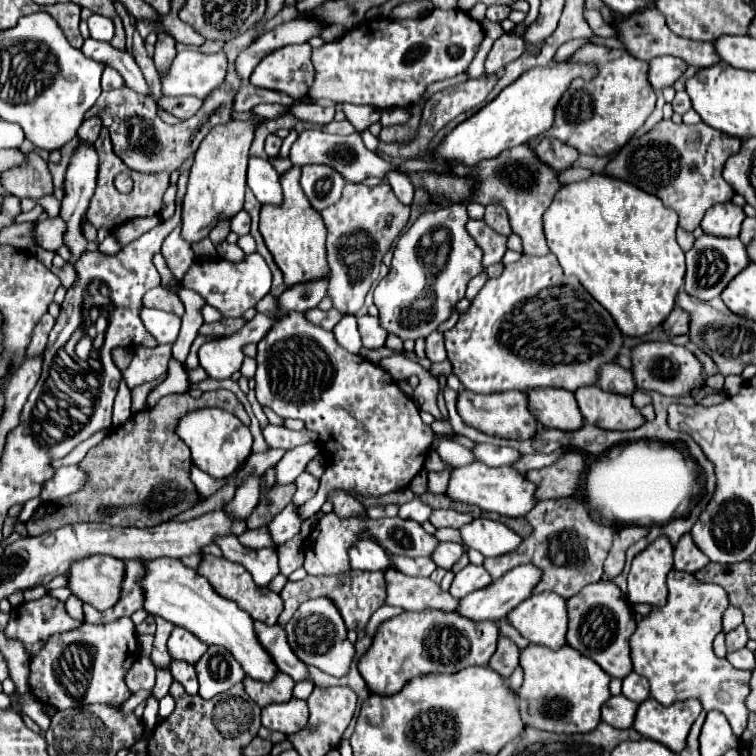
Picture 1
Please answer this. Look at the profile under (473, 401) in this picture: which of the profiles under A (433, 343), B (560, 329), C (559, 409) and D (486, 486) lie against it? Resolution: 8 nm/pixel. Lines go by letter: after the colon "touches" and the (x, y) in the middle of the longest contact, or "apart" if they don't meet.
A: apart
B: touches (493, 392)
C: touches (529, 410)
D: apart

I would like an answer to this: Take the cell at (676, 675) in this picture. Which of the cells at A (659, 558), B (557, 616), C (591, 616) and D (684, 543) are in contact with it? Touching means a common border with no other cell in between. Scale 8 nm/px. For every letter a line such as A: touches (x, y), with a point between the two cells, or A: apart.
A: touches (667, 591)
B: apart
C: touches (629, 647)
D: touches (683, 571)

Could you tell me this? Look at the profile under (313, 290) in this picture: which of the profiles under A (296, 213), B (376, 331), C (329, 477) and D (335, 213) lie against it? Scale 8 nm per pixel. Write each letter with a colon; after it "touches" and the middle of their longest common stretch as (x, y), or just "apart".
A: touches (307, 282)
B: apart
C: touches (287, 311)
D: touches (327, 286)

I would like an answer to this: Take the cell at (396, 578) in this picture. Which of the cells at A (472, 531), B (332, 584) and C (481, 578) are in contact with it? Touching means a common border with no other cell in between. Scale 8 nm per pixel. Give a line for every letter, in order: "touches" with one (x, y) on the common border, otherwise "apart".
A: apart
B: touches (385, 588)
C: touches (453, 596)

